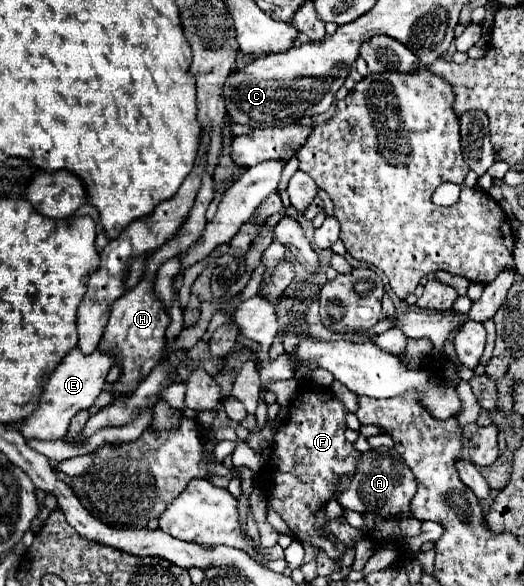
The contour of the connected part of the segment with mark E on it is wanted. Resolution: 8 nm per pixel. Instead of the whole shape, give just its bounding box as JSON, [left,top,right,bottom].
[21,346,115,440]

